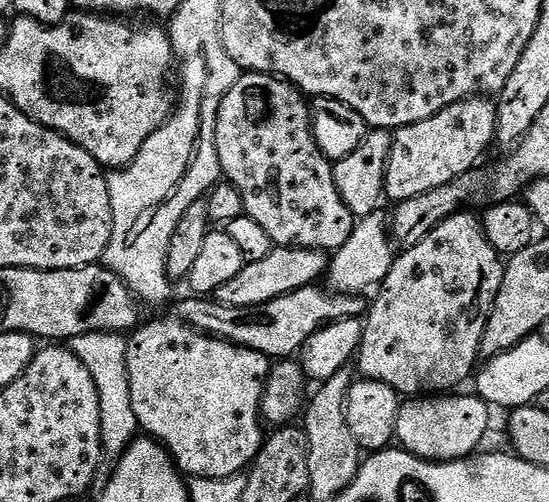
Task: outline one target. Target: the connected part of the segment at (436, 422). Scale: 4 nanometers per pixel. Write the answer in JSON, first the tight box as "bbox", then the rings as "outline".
{"bbox":[395,395,491,461],"outline":[[[422,395],[406,400],[397,411],[395,437],[400,448],[424,461],[460,461],[470,456],[489,429],[491,406],[476,395],[457,396],[461,395]]]}

